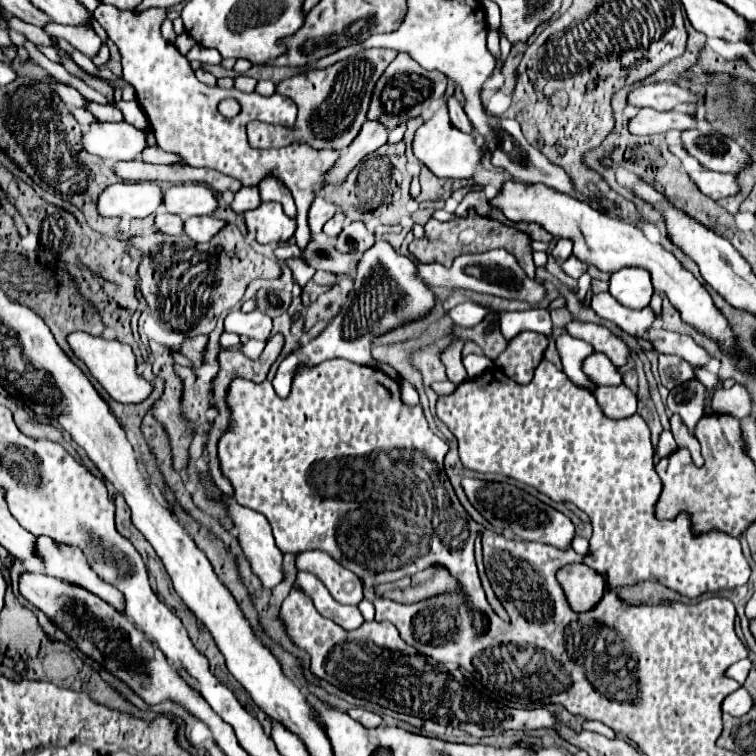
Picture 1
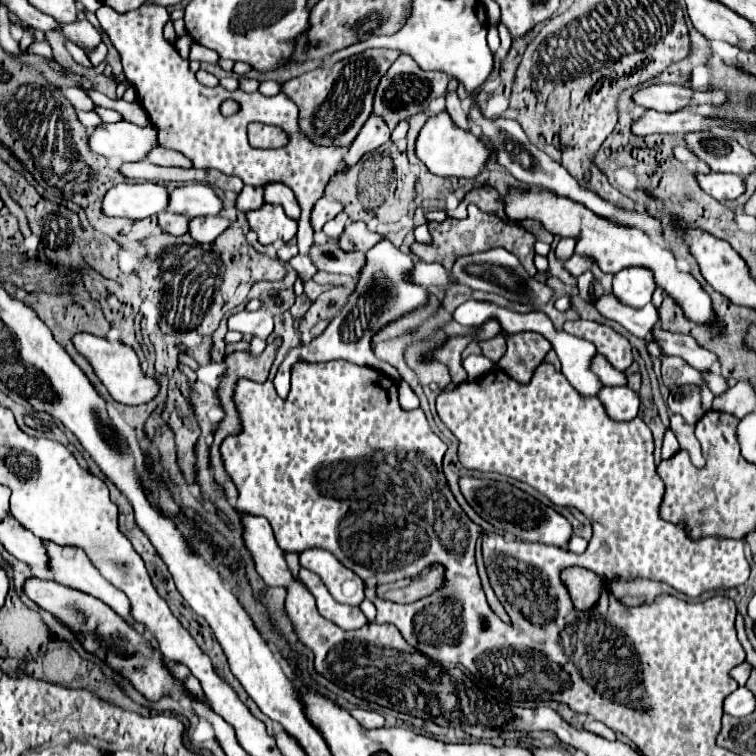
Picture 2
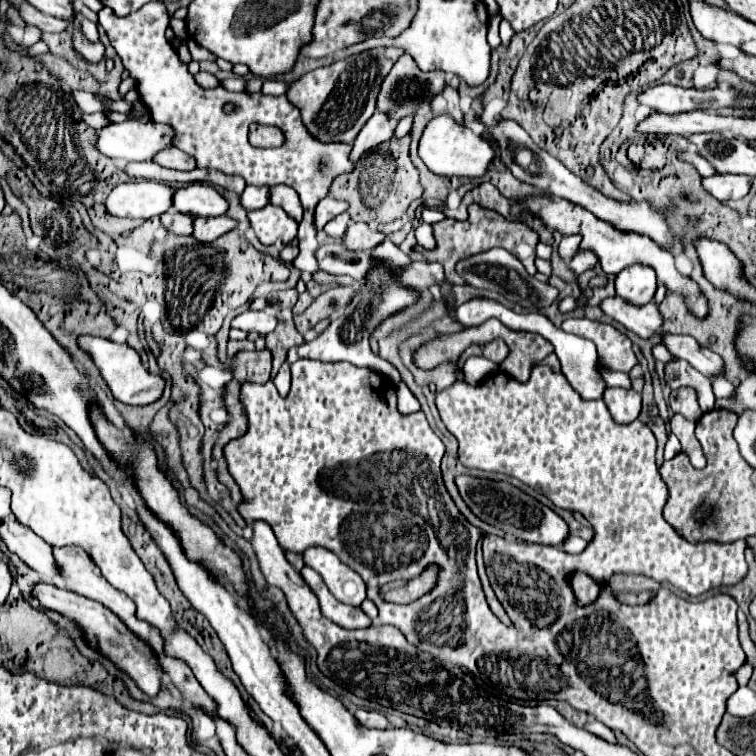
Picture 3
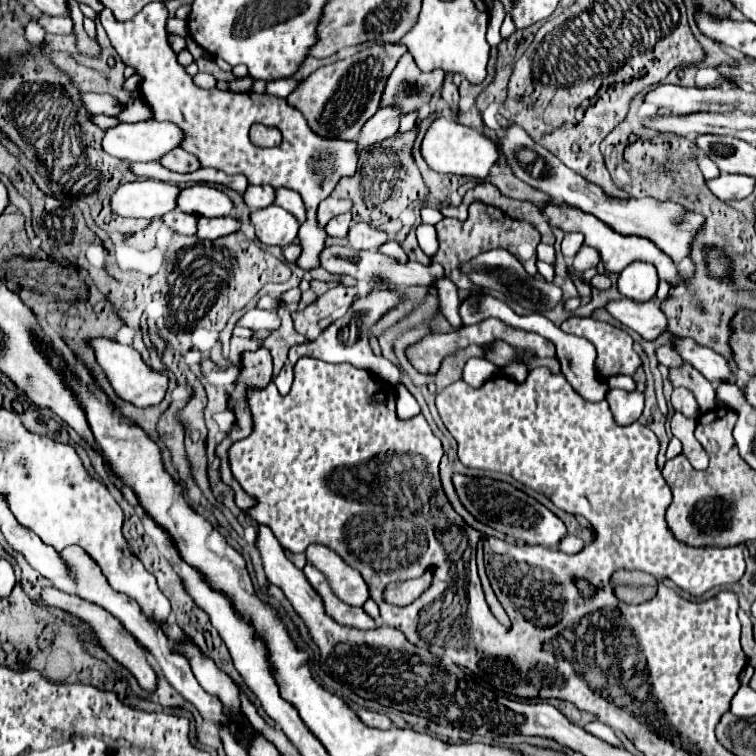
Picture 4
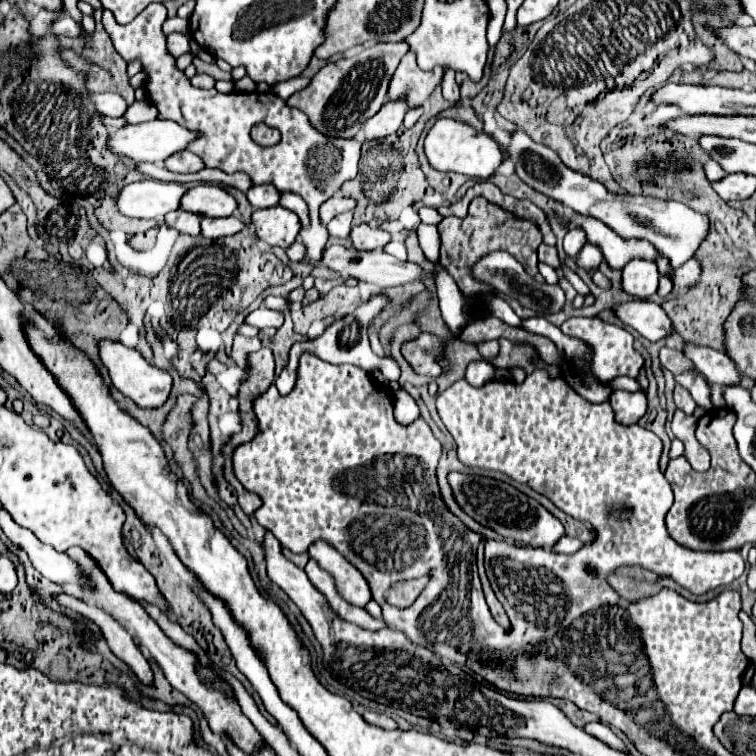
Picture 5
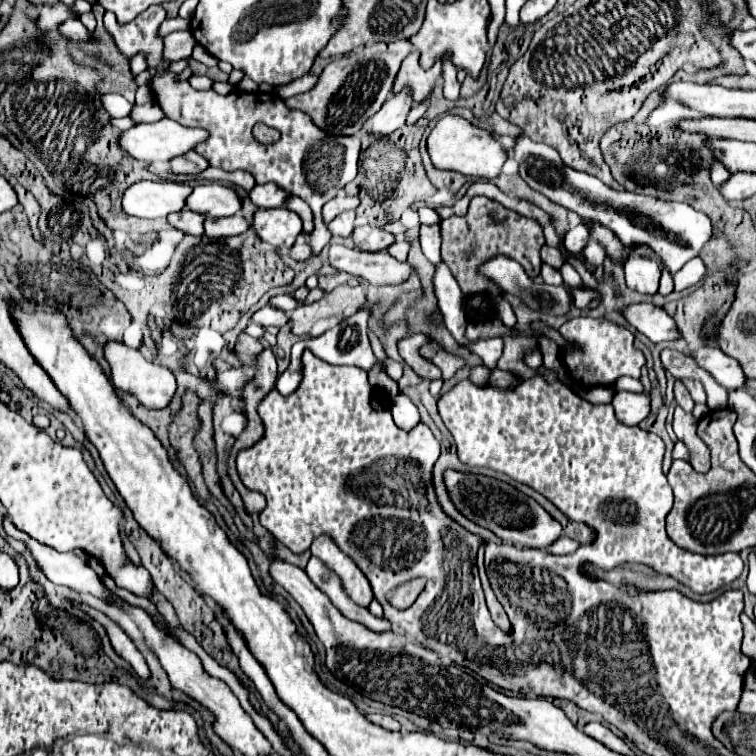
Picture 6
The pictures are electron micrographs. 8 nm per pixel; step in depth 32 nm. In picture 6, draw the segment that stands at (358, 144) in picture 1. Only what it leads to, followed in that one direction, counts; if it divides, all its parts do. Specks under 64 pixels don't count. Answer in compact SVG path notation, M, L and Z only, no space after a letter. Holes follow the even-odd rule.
M402 88L402 92L390 96L384 102L384 106L364 126L372 134L388 136L406 124L406 116L412 110L412 106L414 106L414 100L410 94L410 88Z

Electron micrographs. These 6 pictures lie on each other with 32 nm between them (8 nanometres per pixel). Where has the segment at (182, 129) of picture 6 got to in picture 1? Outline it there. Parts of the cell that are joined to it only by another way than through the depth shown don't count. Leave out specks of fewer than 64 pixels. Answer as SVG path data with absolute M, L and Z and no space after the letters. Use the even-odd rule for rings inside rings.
M96 122L92 124L82 138L84 148L90 154L96 154L110 162L120 160L136 160L142 150L148 148L148 134L152 130L140 130L128 122Z

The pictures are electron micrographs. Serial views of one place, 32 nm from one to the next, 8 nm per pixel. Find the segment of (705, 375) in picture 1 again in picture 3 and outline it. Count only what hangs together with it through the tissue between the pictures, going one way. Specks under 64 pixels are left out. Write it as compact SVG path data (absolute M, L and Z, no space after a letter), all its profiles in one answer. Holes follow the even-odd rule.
M716 376L712 380L712 388L714 388L716 398L732 398L736 392L736 386L732 382L728 382L724 376Z

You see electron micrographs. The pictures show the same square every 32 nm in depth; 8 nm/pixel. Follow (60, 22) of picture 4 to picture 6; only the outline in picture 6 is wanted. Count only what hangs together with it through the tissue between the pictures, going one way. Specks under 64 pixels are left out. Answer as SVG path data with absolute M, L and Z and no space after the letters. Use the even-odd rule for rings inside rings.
M66 20L62 26L60 26L60 32L70 38L70 40L76 40L76 42L92 42L94 36L86 30L86 26L80 22L80 20Z

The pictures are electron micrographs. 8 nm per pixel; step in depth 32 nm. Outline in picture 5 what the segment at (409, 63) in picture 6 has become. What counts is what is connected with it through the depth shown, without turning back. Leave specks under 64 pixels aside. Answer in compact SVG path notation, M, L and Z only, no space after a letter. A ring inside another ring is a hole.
M408 52L392 76L388 98L406 98L410 108L422 106L430 98L432 90L442 82L442 76L442 68L432 68L428 72L420 70L416 64L416 54Z

